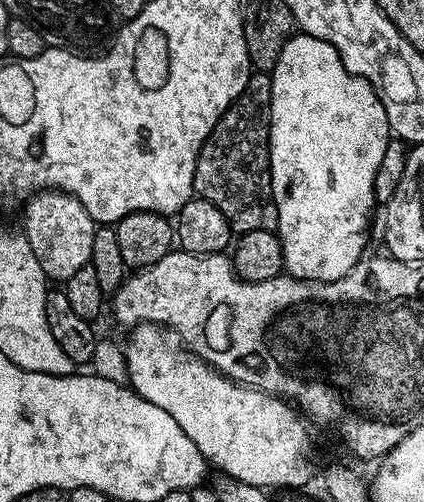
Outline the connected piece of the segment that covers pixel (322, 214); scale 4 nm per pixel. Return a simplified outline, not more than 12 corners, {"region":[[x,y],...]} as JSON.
{"region":[[299,32],[271,76],[286,273],[364,257],[382,100]]}

